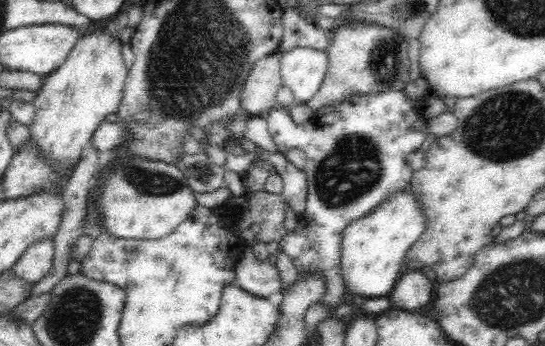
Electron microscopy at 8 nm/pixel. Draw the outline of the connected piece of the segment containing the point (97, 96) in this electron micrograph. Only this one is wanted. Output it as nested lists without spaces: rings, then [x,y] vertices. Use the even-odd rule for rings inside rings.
[[[105,25],[99,28],[97,26],[97,30],[92,28],[87,31],[83,31],[82,35],[77,39],[75,46],[68,52],[67,58],[59,65],[59,68],[56,68],[54,72],[51,72],[49,75],[44,77],[44,84],[41,86],[41,89],[37,92],[35,96],[35,100],[33,100],[33,105],[36,109],[36,116],[34,117],[33,122],[29,125],[29,130],[31,131],[31,141],[34,142],[36,146],[38,146],[38,150],[42,152],[41,155],[45,157],[45,163],[47,165],[51,165],[53,169],[55,169],[55,178],[53,180],[49,180],[49,182],[45,182],[41,188],[37,188],[35,192],[39,191],[57,191],[57,193],[61,193],[66,185],[67,179],[72,175],[74,168],[77,164],[77,161],[85,154],[86,147],[89,144],[89,140],[93,138],[93,132],[96,131],[97,125],[100,122],[105,121],[105,118],[109,114],[114,114],[119,110],[119,104],[121,104],[124,85],[126,82],[127,74],[129,73],[129,69],[125,67],[125,63],[123,62],[123,54],[121,53],[122,42],[119,39],[119,35],[115,37],[115,35],[111,35],[107,29],[105,29]]]

